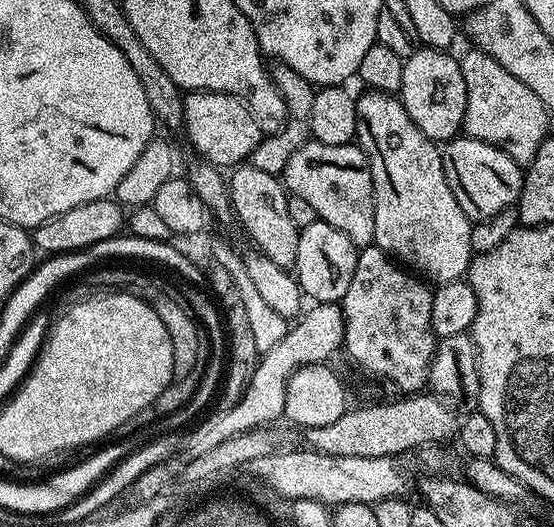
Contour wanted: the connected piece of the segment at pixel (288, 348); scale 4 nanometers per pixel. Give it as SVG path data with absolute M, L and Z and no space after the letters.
M315 303L309 306L288 326L285 337L273 345L272 349L262 352L260 359L251 374L247 386L240 394L240 401L225 409L212 418L207 418L200 426L194 424L187 432L184 439L180 440L179 446L162 463L149 468L137 477L133 486L133 494L136 500L142 501L157 497L168 490L167 486L178 480L179 474L189 461L204 456L212 448L223 443L232 436L243 434L251 429L264 428L269 424L281 419L284 414L285 393L287 382L293 377L298 367L307 367L310 363L326 364L327 358L343 347L345 337L345 321L343 309L339 303Z

